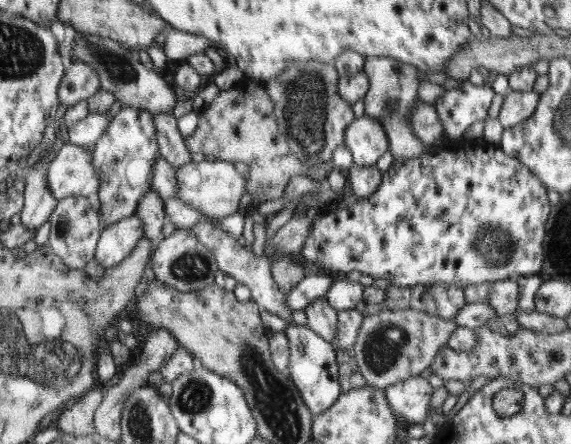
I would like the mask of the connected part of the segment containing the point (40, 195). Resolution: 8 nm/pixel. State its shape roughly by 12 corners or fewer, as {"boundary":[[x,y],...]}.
{"boundary":[[51,152],[28,171],[21,223],[35,230],[58,208],[47,189]]}

